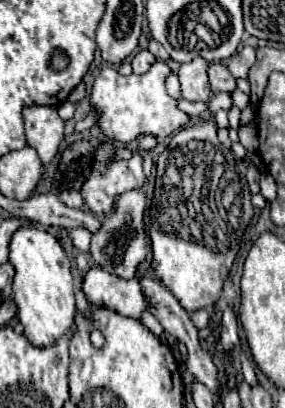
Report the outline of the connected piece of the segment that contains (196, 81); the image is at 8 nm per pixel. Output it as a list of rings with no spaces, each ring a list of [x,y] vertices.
[[[200,57],[192,59],[190,63],[182,63],[178,77],[182,87],[182,99],[186,101],[208,101],[210,99],[210,85],[208,85],[208,63]]]

